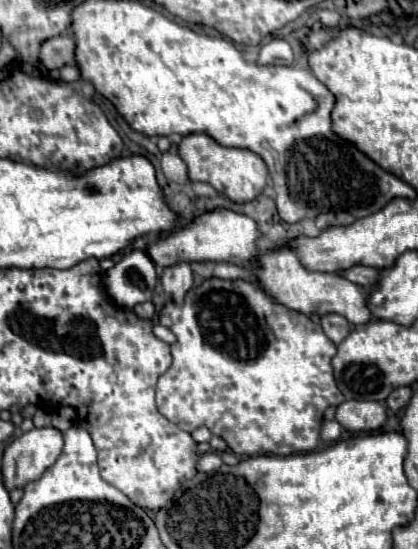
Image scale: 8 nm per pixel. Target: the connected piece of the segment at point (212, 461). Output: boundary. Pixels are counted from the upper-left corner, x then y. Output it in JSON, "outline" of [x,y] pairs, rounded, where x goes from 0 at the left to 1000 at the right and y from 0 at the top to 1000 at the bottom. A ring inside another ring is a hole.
{"outline":[[[502,825],[502,829],[488,829],[488,832],[478,836],[478,843],[474,843],[474,854],[493,862],[493,858],[517,858],[526,847],[531,847],[531,836],[526,836],[526,829],[517,829],[517,825]]]}

